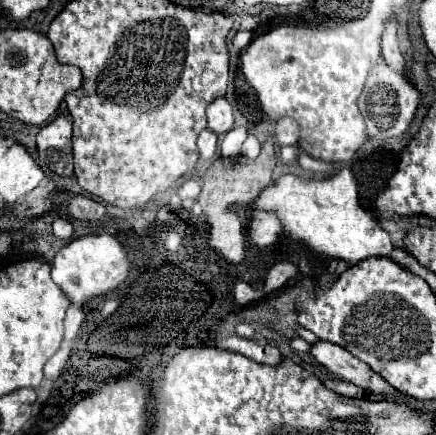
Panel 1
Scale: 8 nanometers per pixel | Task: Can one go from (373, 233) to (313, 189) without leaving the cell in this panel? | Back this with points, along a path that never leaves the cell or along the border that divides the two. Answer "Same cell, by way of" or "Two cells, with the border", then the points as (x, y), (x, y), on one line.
Same cell, by way of (374, 240), (337, 227), (310, 206)

